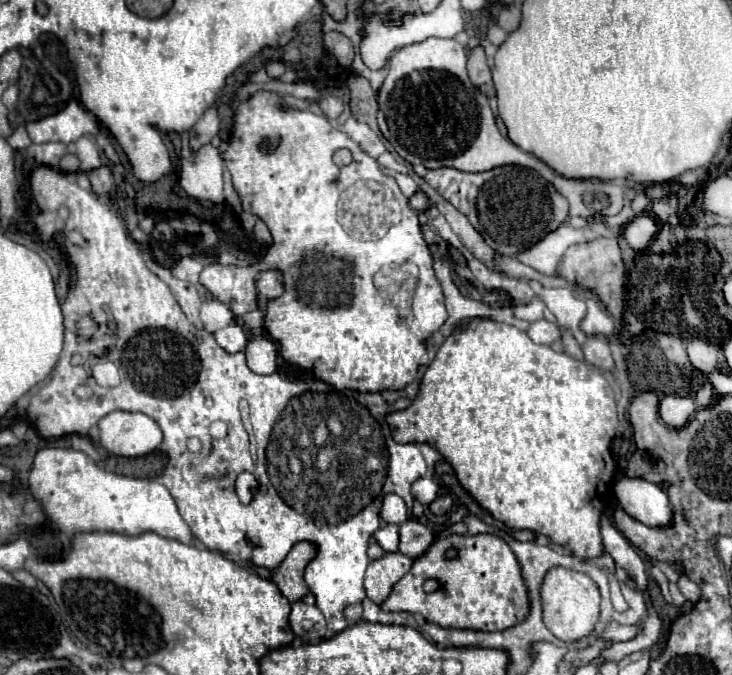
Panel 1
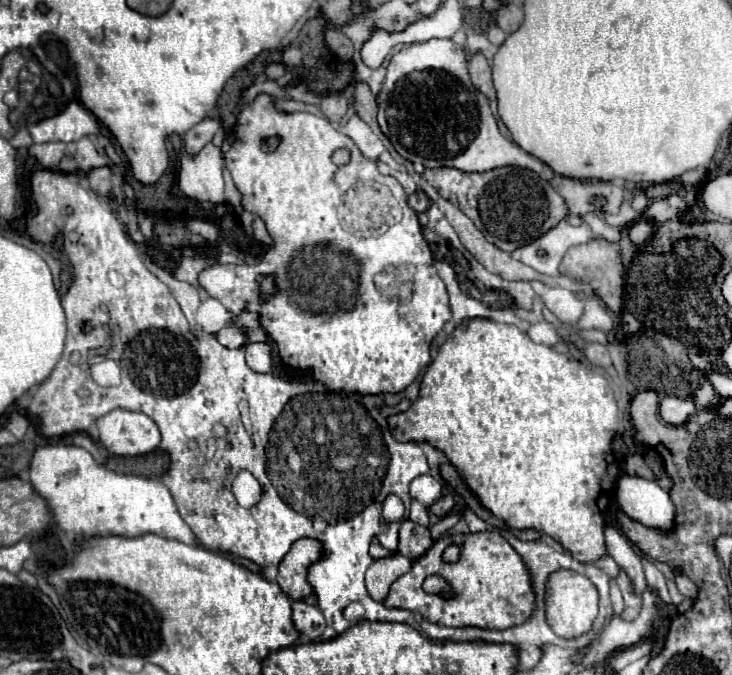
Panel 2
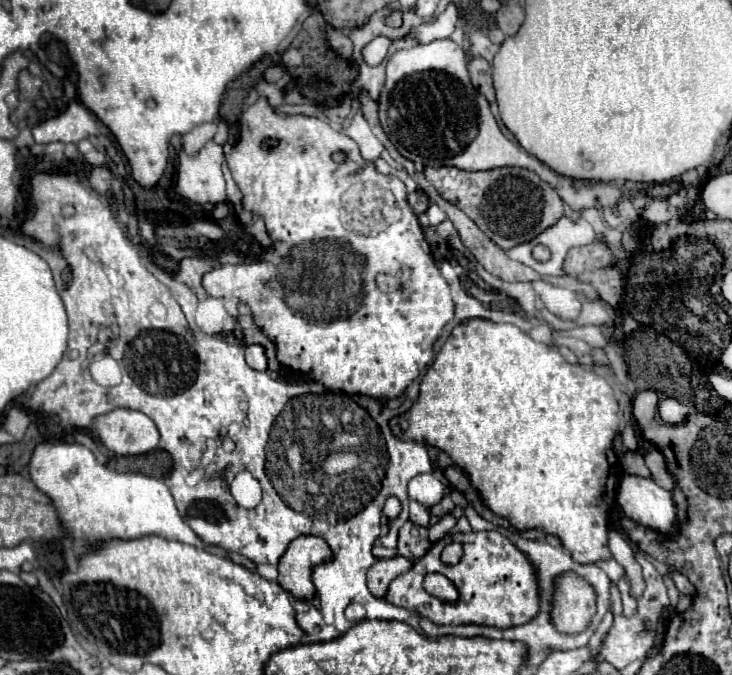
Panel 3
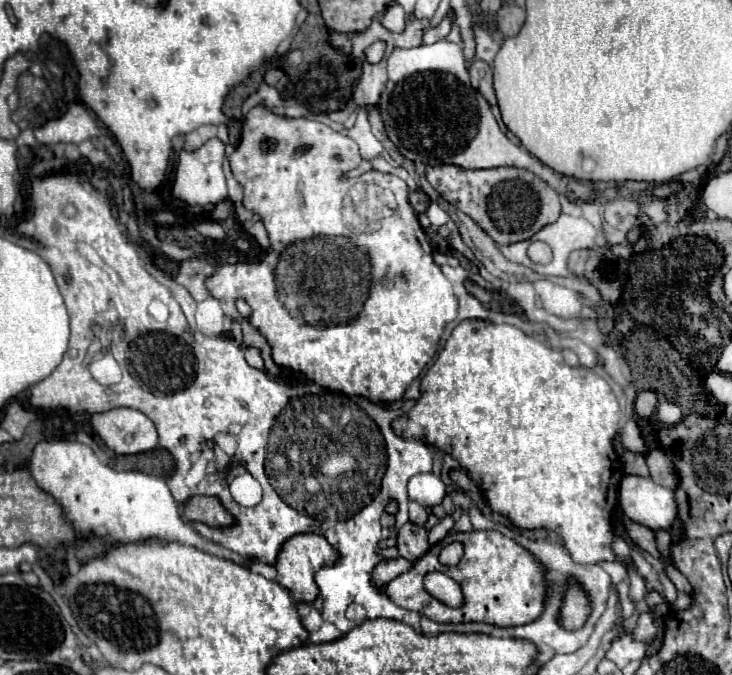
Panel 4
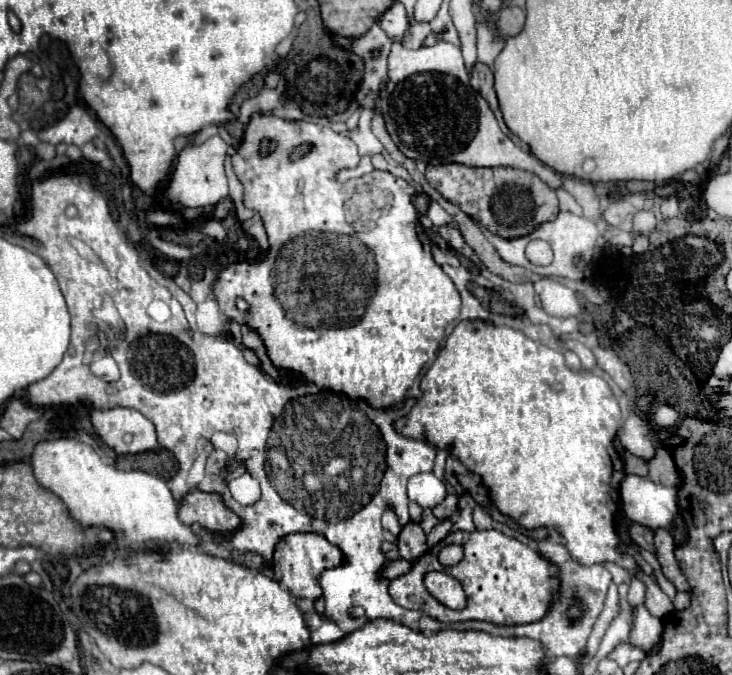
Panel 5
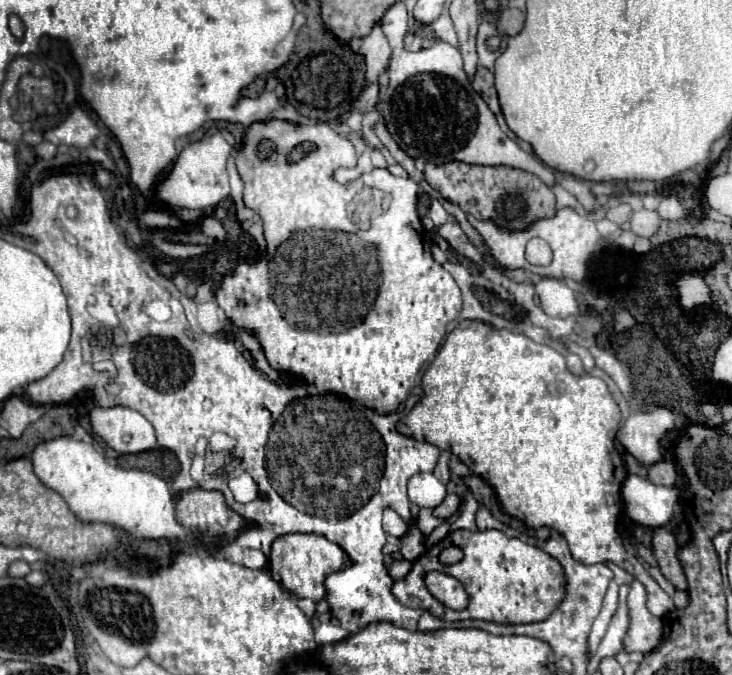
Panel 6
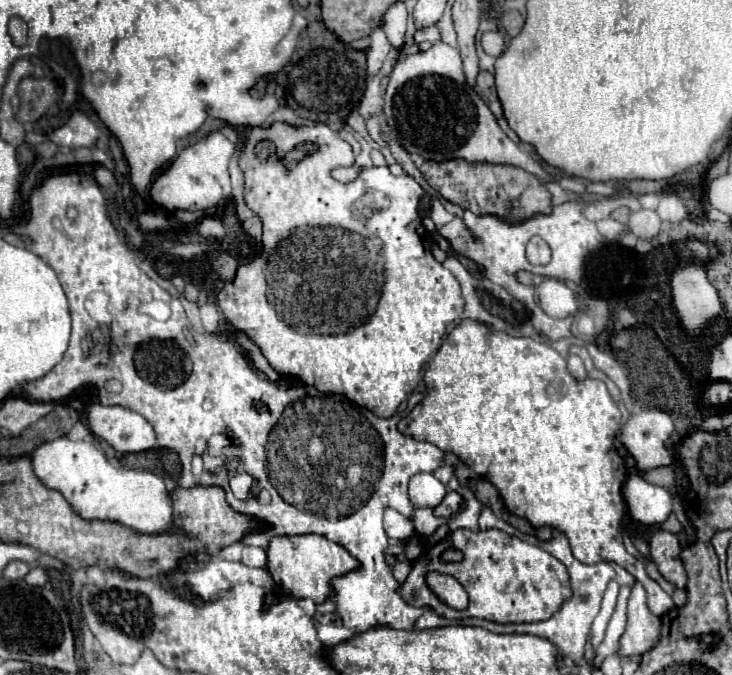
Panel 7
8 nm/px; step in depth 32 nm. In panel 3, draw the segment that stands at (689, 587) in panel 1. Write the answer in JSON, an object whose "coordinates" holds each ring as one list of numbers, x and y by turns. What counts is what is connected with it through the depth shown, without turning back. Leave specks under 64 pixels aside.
{"coordinates":[[672,572,672,580,674,580,676,588,680,590,680,594,684,594,684,596,694,596,694,594,696,594,694,584,692,584,684,574,680,574,680,572]]}

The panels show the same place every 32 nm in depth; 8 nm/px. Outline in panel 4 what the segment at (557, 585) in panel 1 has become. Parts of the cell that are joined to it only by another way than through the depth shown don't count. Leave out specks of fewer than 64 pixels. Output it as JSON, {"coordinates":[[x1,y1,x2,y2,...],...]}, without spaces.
{"coordinates":[[566,580,566,592,558,612,558,622,564,630,580,630,592,614,590,592,578,580]]}

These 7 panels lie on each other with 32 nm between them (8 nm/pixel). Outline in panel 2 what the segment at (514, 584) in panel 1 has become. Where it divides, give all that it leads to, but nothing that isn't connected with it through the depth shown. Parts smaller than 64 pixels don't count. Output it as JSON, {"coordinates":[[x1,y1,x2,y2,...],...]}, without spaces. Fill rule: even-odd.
{"coordinates":[[478,532,438,538,424,556,414,560,412,570,392,584,384,604,388,608,420,612,426,620,440,626,474,626,484,630,506,630,528,620,528,616,534,610,534,594,528,582,526,566,516,554,516,550,496,532],[450,544,460,546,458,562,442,560,442,552],[426,576,444,578,450,584,452,596,444,598,440,594,426,594,422,590,422,582]]}

